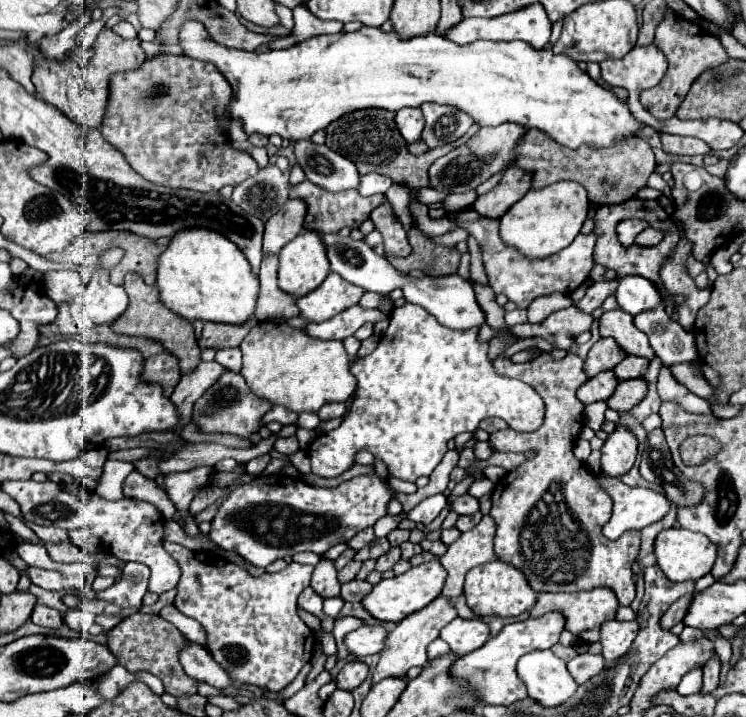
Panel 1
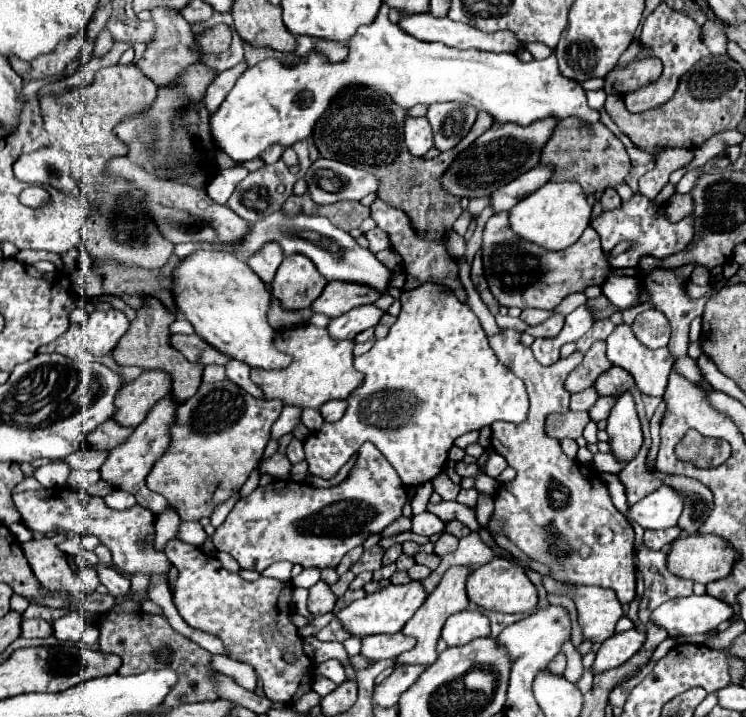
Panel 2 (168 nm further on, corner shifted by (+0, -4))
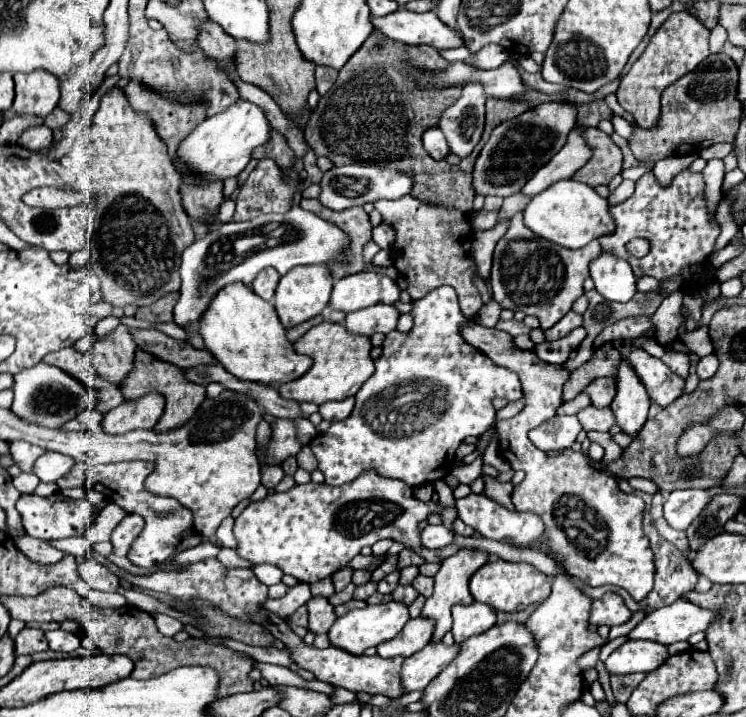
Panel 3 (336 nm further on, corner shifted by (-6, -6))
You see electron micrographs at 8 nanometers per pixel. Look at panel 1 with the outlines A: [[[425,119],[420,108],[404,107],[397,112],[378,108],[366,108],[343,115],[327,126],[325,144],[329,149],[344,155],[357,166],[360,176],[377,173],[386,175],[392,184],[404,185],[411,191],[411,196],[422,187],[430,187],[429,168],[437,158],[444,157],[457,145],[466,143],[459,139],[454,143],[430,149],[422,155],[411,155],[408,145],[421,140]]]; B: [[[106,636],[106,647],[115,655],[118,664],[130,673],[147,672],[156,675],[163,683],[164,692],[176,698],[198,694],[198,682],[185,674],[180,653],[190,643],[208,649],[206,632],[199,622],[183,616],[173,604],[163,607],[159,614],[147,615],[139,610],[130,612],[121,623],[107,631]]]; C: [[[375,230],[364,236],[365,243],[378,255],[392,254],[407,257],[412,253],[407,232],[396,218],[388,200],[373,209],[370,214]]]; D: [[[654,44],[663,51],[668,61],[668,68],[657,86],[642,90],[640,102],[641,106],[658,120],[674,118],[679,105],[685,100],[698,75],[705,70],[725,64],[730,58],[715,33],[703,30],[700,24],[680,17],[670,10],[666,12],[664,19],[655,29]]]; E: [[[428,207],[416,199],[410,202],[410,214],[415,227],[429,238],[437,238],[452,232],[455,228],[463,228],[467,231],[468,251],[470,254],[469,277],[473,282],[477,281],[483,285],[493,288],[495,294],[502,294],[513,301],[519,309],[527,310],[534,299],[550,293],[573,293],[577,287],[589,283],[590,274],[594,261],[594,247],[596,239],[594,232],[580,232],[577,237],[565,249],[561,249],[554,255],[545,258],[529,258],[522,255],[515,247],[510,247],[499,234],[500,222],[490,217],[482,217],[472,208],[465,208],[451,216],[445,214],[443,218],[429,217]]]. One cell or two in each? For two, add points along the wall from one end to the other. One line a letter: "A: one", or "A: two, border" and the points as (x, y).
A: two, border (396, 112), (394, 114), (394, 123), (408, 144)
B: two, border (157, 614), (161, 614), (169, 620), (190, 642)
C: two, border (375, 230), (382, 237), (383, 252), (385, 254)
D: one
E: two, border (468, 236), (470, 235), (478, 243), (482, 254), (481, 261), (489, 284)

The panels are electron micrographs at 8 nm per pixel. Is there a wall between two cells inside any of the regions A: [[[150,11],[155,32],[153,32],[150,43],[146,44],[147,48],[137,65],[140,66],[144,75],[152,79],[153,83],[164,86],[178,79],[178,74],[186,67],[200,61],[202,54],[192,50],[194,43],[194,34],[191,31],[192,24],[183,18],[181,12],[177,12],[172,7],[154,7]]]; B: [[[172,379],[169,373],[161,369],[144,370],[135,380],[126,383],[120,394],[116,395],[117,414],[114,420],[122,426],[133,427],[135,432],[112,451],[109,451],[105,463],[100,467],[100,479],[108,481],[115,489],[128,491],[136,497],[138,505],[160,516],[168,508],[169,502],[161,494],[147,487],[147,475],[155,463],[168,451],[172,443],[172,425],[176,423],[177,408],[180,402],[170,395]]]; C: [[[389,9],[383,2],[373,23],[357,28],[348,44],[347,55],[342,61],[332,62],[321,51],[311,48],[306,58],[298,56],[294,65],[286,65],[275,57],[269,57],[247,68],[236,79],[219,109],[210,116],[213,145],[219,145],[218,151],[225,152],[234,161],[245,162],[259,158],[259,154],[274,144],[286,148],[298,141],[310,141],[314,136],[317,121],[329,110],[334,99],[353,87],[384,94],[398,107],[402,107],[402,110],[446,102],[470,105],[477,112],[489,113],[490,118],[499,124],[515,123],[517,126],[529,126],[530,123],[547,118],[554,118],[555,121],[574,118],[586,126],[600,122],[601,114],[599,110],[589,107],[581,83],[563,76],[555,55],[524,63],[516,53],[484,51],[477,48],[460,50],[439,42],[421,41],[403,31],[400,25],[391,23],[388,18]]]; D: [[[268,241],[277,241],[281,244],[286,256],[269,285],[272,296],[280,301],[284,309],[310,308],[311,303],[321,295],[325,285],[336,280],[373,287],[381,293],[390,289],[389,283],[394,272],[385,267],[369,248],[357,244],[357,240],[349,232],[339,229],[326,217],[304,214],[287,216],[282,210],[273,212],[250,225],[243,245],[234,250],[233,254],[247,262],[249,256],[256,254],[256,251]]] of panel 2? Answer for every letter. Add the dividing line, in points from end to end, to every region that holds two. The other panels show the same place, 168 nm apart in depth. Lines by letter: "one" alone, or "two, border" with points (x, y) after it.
A: one
B: two, border (169, 394), (163, 396), (155, 404), (136, 428)
C: one
D: two, border (286, 256), (293, 253), (303, 254), (328, 281)

